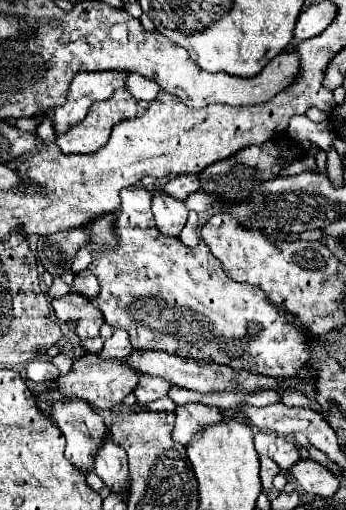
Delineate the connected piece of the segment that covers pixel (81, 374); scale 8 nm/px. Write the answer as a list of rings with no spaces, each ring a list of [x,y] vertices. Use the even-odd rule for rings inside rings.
[[[88,353],[88,355],[74,361],[74,365],[72,365],[72,369],[66,377],[60,375],[58,379],[52,381],[52,385],[46,391],[38,393],[36,395],[36,405],[46,417],[52,415],[50,403],[58,401],[58,399],[82,399],[86,403],[92,403],[98,409],[114,409],[118,403],[122,403],[122,399],[128,393],[132,393],[136,389],[138,379],[140,379],[140,375],[134,375],[134,371],[126,371],[126,367],[122,367],[122,363],[118,363],[118,359],[102,361],[100,357]],[[94,387],[98,391],[94,391]]]

